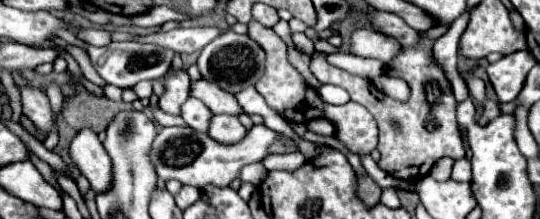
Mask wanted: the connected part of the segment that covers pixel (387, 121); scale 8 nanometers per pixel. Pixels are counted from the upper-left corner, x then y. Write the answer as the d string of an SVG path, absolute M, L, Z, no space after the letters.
M421 34L421 40L413 48L403 48L397 58L393 58L391 68L401 74L411 86L411 98L407 102L397 102L383 92L379 92L371 80L353 76L341 68L335 68L327 62L325 52L313 52L311 56L311 72L317 76L321 84L337 84L345 88L353 102L363 104L379 124L379 146L381 152L379 166L395 178L409 180L409 172L417 172L417 168L431 168L439 158L463 158L465 148L459 134L459 124L455 120L457 100L449 82L443 78L443 72L429 62L429 48L433 40L427 40Z

